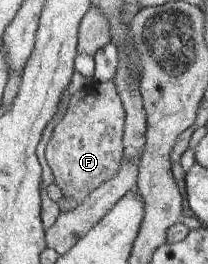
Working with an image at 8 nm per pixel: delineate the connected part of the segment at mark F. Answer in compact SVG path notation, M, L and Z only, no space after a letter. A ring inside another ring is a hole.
M89 80L68 98L66 111L54 124L50 137L44 146L44 159L50 168L52 180L62 192L63 197L82 203L90 192L101 183L109 180L120 167L122 161L122 130L124 127L124 110L116 93L113 81L99 82Z

